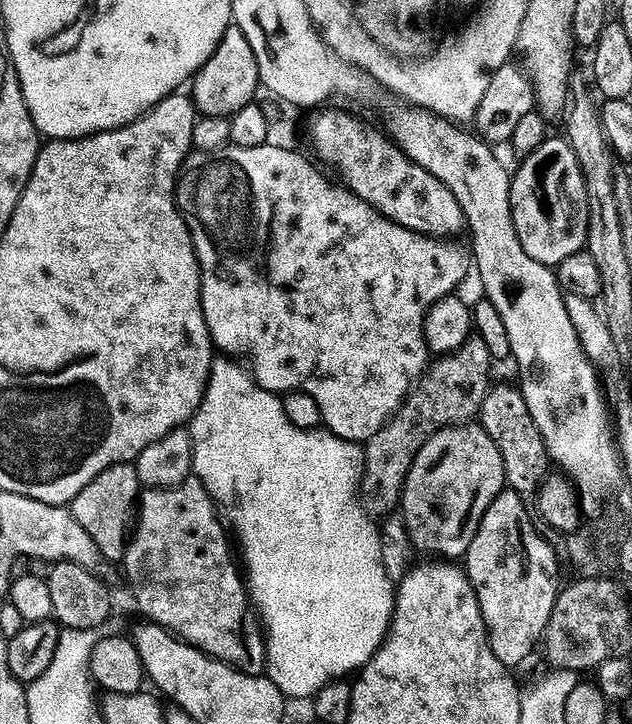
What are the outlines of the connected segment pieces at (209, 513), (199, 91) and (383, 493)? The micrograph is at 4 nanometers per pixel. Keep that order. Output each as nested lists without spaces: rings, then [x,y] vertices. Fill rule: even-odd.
[[[189,478],[173,488],[144,488],[138,497],[138,515],[134,520],[134,531],[131,533],[124,550],[122,567],[124,567],[125,574],[128,575],[128,584],[132,587],[132,596],[136,599],[136,604],[140,607],[141,614],[144,615],[141,617],[147,618],[153,624],[162,626],[165,630],[171,632],[172,635],[179,636],[187,644],[193,644],[199,652],[213,656],[215,660],[220,660],[223,664],[229,664],[231,668],[236,668],[240,672],[258,676],[265,671],[268,659],[266,637],[262,631],[262,625],[257,613],[254,611],[254,605],[248,595],[245,577],[242,575],[237,561],[236,564],[232,561],[232,548],[228,545],[228,536],[230,540],[229,529],[218,511],[218,505],[213,500],[212,495],[204,489],[200,479]]]
[[[229,26],[226,34],[222,34],[222,42],[206,58],[206,62],[190,81],[190,95],[200,116],[231,116],[242,106],[253,103],[257,99],[256,88],[261,87],[258,74],[258,62],[254,58],[254,50],[250,50],[250,42],[246,42],[246,34],[235,26]]]
[[[475,334],[469,336],[460,349],[450,355],[441,355],[435,359],[412,391],[404,397],[400,409],[393,414],[388,423],[383,424],[363,445],[364,466],[360,470],[358,499],[361,508],[373,518],[384,516],[387,512],[395,513],[400,502],[400,491],[404,488],[404,479],[424,443],[435,432],[450,427],[451,424],[466,424],[475,421],[480,414],[480,407],[486,398],[492,378],[490,370],[494,361],[482,338]]]

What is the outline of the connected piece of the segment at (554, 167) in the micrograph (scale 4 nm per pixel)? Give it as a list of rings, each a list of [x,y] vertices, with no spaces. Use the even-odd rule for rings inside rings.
[[[549,138],[538,146],[530,155],[523,157],[520,164],[511,173],[510,214],[514,218],[514,230],[518,230],[518,242],[522,242],[522,250],[534,258],[534,262],[542,262],[549,266],[558,266],[570,254],[581,251],[588,242],[588,207],[586,206],[586,182],[582,178],[582,170],[578,166],[578,158],[574,158],[574,150],[570,150],[567,139]]]

